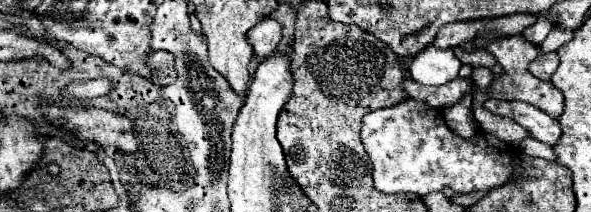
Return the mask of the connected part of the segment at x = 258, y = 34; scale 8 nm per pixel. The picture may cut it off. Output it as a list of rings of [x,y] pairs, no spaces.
[[[266,16],[248,32],[248,42],[252,44],[256,56],[270,56],[280,40],[282,40],[282,26],[278,20],[270,16]]]

